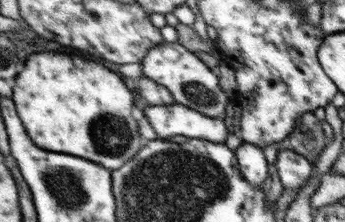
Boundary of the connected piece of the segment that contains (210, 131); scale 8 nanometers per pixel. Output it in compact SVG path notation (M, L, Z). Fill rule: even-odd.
M175 102L167 106L148 105L141 115L146 117L157 139L162 141L168 141L171 136L185 136L187 139L224 144L228 135L219 117L211 118Z

